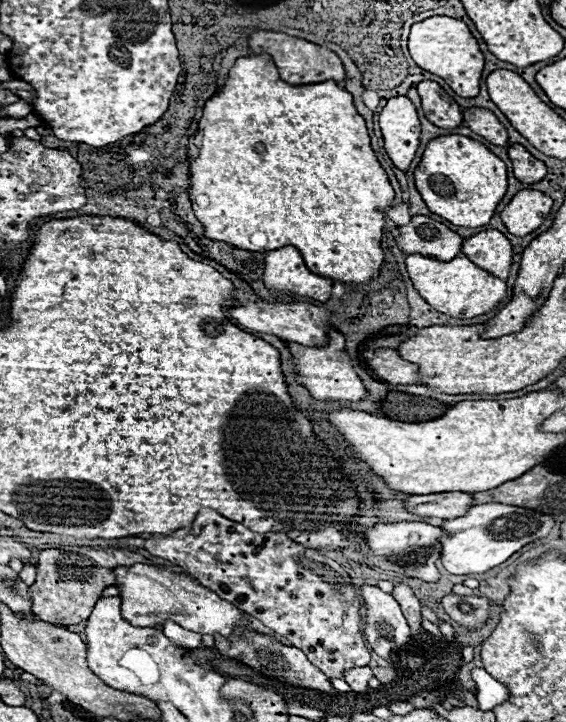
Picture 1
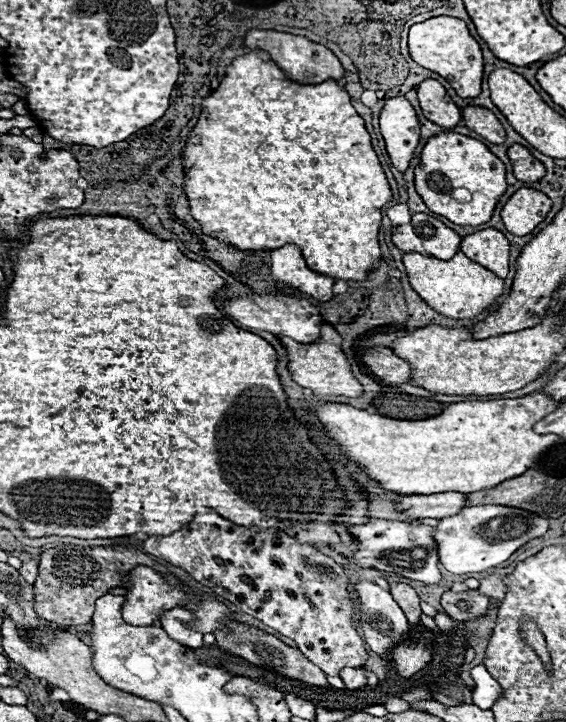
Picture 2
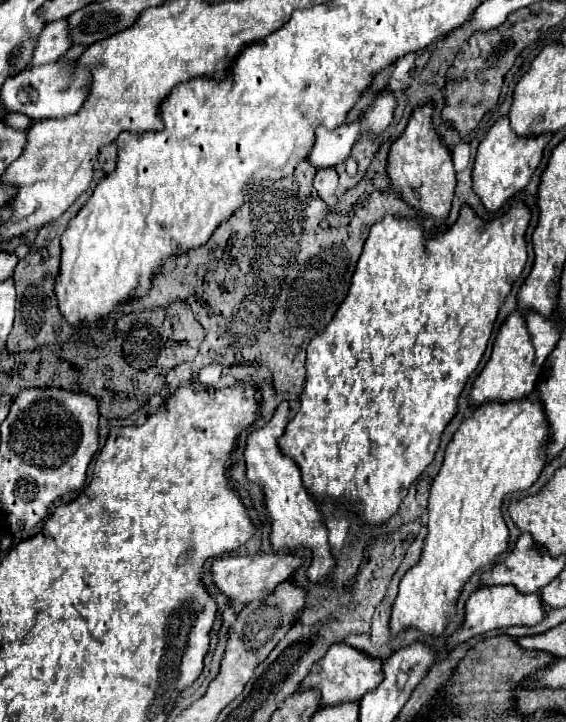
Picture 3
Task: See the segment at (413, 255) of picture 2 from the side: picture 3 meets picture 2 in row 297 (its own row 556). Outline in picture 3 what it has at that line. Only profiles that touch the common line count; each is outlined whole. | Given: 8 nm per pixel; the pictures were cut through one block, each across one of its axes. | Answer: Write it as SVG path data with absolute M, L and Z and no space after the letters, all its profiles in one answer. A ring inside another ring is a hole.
M534 392L528 398L512 404L498 404L498 402L482 404L472 412L472 416L468 416L460 424L454 438L446 446L444 462L430 488L430 498L426 506L428 534L424 538L424 548L418 564L414 564L400 582L400 590L392 604L392 614L390 614L390 636L398 636L414 628L418 632L438 638L446 630L446 626L454 620L458 596L462 594L464 584L470 580L470 576L476 570L496 562L498 556L508 546L510 532L502 516L502 502L506 494L522 490L524 486L532 486L540 476L544 468L542 448L546 446L548 440L546 430L548 430L546 414L538 404Z

